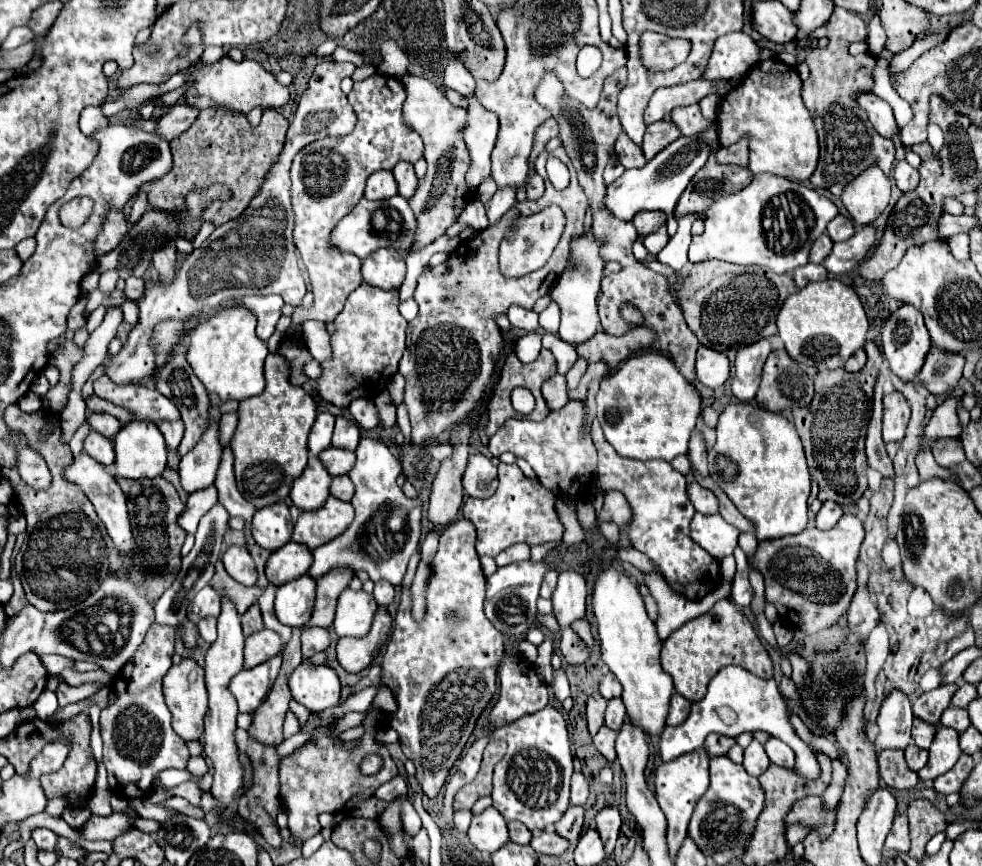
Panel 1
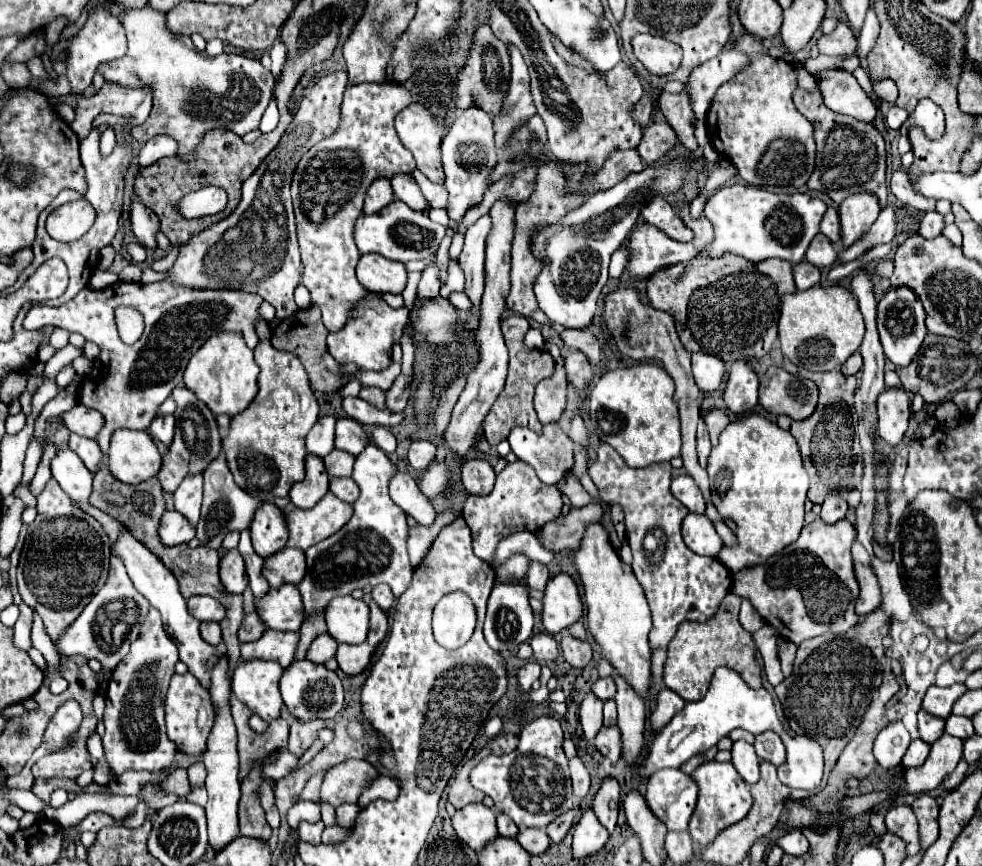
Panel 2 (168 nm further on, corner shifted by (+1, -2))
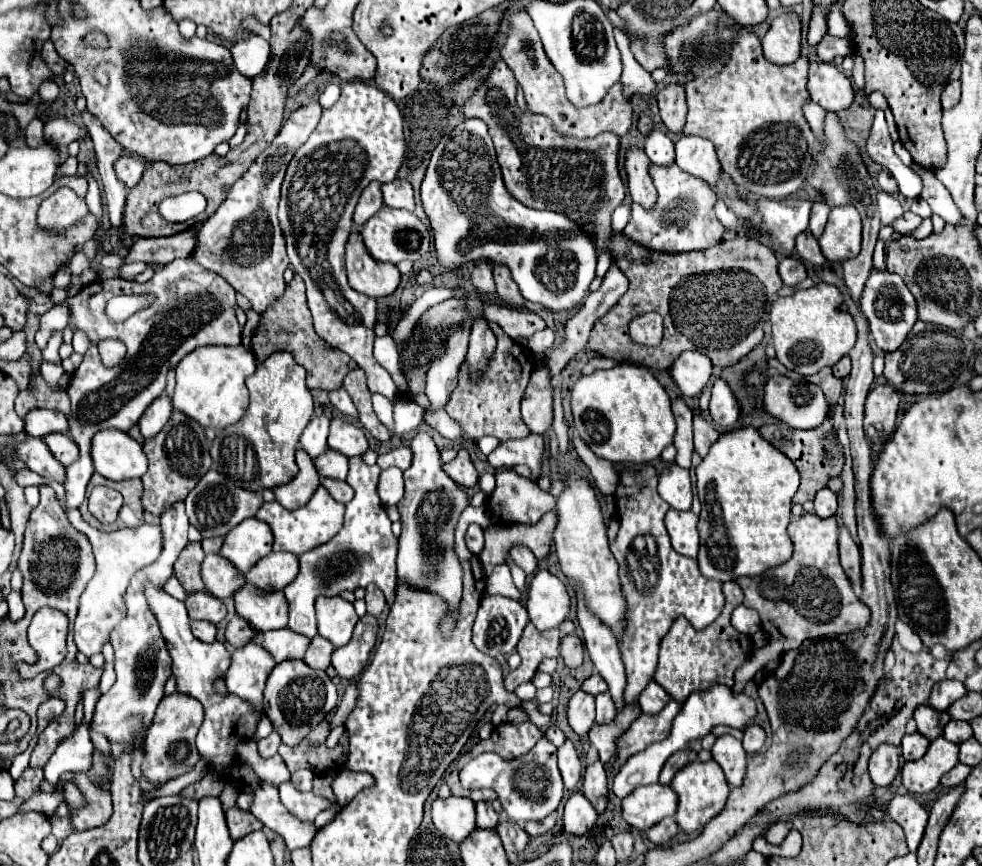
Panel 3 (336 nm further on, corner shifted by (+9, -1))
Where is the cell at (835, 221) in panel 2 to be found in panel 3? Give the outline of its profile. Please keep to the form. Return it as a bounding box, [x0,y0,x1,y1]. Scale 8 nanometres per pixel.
[810,203,830,239]

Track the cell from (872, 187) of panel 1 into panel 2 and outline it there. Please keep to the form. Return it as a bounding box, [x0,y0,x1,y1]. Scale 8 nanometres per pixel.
[840,192,880,246]

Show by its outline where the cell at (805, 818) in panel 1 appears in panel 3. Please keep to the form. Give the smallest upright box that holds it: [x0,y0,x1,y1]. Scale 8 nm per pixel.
[902,737,958,793]

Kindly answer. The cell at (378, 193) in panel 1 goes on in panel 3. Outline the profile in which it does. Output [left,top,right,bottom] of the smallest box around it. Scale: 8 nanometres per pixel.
[354,181,384,227]

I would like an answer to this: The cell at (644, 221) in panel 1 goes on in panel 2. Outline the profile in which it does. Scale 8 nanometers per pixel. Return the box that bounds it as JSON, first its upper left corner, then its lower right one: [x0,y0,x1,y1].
[642,198,694,242]

